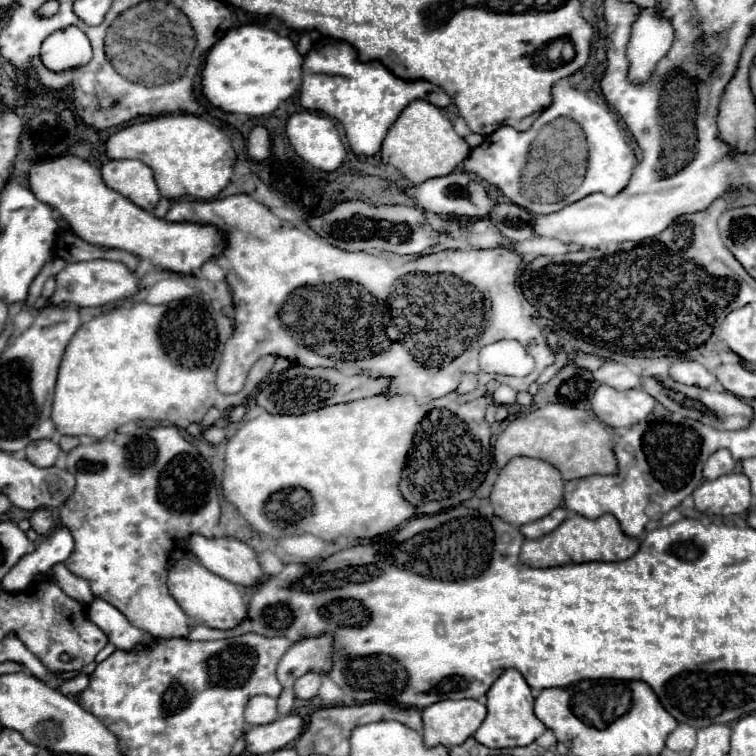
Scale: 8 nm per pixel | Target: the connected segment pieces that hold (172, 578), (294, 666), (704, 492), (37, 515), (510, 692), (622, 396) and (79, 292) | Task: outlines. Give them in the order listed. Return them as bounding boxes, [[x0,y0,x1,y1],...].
[[167,558,247,630],[277,632,335,716],[693,472,751,514],[31,508,55,536],[473,668,545,748],[591,386,655,428],[51,260,137,306]]

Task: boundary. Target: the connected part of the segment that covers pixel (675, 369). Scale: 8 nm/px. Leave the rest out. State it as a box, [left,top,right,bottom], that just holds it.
[671,362,717,388]

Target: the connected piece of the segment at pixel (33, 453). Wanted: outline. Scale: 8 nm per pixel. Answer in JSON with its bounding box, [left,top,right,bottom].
[25,440,61,468]

